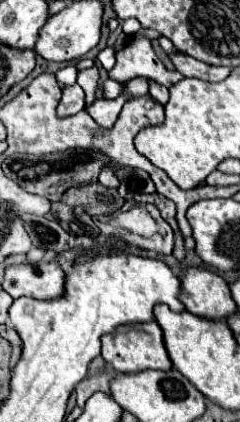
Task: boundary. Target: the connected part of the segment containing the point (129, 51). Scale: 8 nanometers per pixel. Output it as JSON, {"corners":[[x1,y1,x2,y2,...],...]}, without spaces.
{"corners":[[147,38,131,40,121,52,117,52,117,64,109,70,109,78,119,82,127,82,137,76,165,82,165,86,171,86,173,82,179,82,183,78,181,74,171,72,163,66]]}

